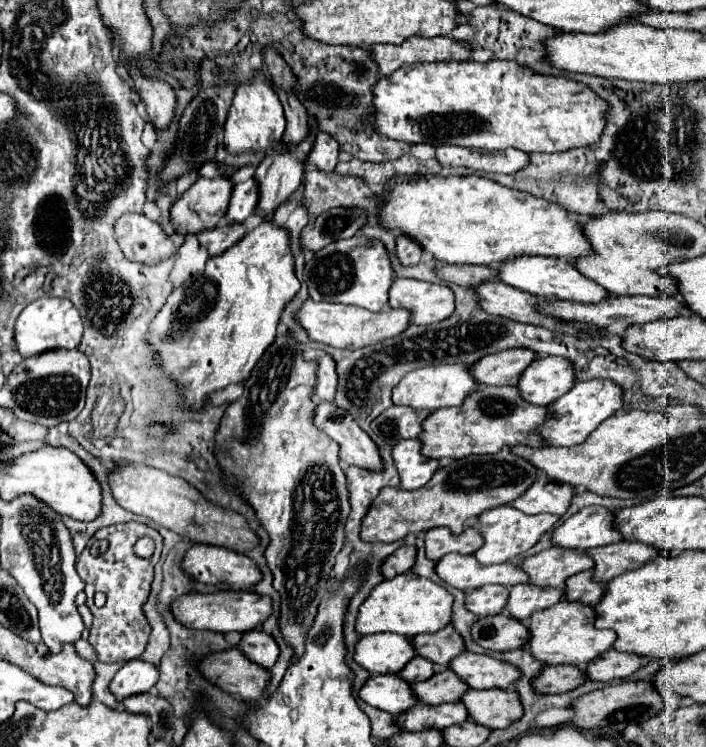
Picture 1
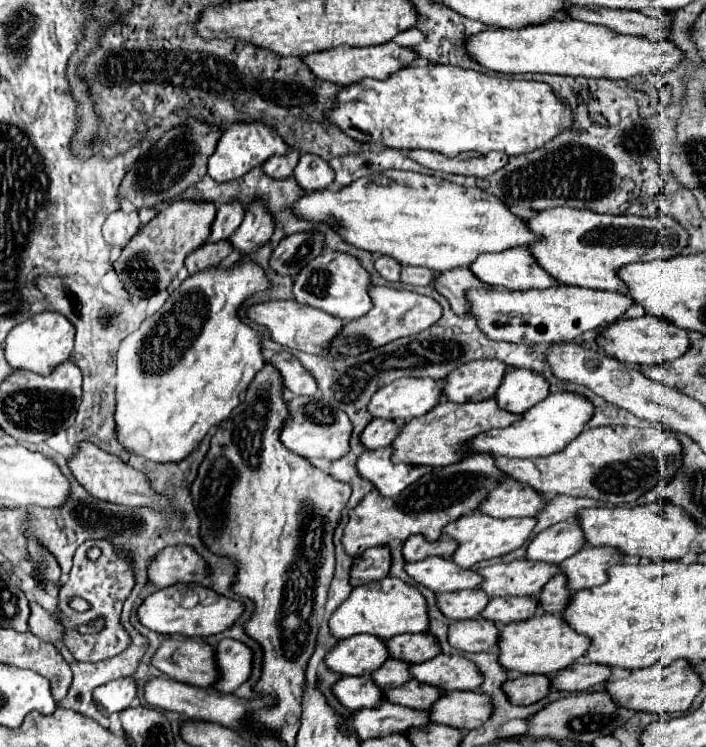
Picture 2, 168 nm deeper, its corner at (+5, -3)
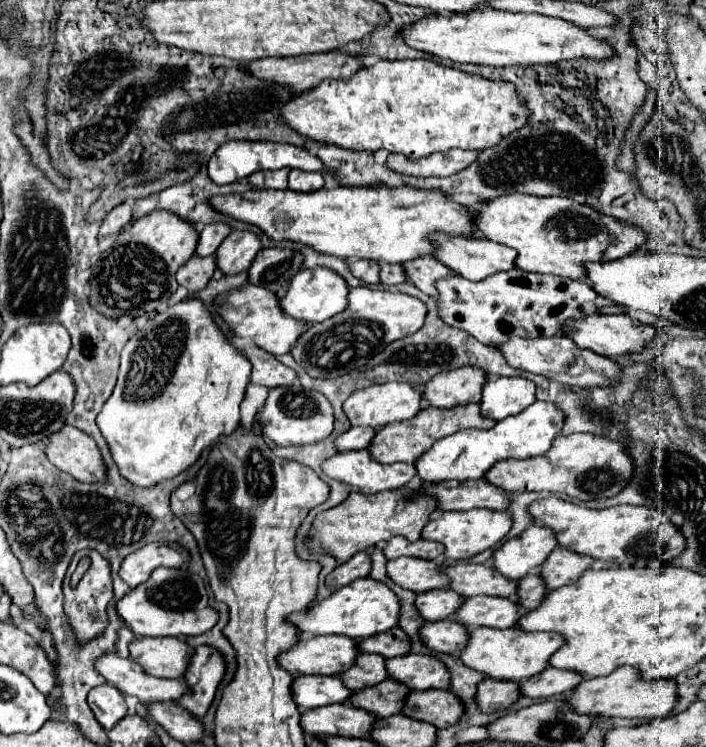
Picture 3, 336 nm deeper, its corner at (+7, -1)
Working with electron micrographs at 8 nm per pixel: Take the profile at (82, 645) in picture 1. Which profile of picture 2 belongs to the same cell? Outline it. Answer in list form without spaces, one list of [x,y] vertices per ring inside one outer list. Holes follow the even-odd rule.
[[[31,603],[29,629],[31,629],[31,633],[35,633],[41,639],[51,641],[51,643],[63,641],[63,637],[65,637],[65,627],[59,621],[55,621],[55,617],[37,603]]]

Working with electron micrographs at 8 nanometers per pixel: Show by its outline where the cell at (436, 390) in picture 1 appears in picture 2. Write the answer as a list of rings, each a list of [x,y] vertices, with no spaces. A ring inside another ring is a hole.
[[[401,377],[381,387],[369,403],[373,417],[411,421],[443,399],[443,387],[431,377]]]

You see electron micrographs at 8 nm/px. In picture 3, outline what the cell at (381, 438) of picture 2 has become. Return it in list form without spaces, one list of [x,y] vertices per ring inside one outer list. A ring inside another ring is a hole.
[[[351,427],[343,435],[335,439],[335,449],[337,451],[351,451],[351,449],[367,449],[369,441],[373,439],[373,429],[361,429],[361,427]]]

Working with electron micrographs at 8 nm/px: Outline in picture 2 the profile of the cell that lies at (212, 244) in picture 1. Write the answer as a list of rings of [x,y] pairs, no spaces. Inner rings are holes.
[[[227,239],[217,243],[203,243],[191,255],[187,255],[185,267],[189,269],[189,275],[193,275],[197,271],[203,271],[209,265],[219,265],[219,261],[225,259],[231,251],[233,251],[233,245]]]

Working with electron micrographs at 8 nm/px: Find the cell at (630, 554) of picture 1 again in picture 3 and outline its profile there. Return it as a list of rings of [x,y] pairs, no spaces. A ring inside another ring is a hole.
[[[555,547],[553,553],[543,561],[539,575],[541,575],[547,591],[551,591],[551,589],[557,589],[557,587],[577,581],[577,577],[593,563],[595,561],[589,557],[573,555],[567,549]]]

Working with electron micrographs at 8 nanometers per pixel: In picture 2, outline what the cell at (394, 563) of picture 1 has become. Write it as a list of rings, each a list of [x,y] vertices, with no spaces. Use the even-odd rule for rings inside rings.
[[[373,547],[353,559],[351,585],[365,585],[389,575],[391,551],[389,547]]]

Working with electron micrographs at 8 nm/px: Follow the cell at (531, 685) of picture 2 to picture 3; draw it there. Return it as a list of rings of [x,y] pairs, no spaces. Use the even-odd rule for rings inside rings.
[[[479,681],[475,701],[483,713],[497,713],[511,707],[521,697],[519,685],[511,681]]]

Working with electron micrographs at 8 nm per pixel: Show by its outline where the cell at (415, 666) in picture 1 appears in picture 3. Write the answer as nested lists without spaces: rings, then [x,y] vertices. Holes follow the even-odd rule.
[[[359,653],[353,667],[339,673],[339,679],[347,689],[359,691],[377,681],[385,681],[385,659],[373,653]]]

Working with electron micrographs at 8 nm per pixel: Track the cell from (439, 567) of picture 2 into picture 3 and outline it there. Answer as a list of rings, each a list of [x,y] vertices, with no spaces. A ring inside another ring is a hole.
[[[399,557],[391,559],[387,563],[387,575],[403,589],[409,589],[413,593],[439,589],[445,585],[441,581],[441,573],[437,573],[441,565],[435,561],[421,561],[411,557]]]

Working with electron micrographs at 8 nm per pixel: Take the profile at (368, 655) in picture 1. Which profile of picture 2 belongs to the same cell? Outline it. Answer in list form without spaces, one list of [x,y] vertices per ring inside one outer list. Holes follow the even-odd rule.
[[[355,635],[339,641],[327,655],[327,667],[346,676],[371,677],[385,661],[389,651],[375,635]]]

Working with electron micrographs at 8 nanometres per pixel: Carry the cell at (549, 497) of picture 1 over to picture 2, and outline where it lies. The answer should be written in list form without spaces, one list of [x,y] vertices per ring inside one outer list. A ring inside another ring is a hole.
[[[509,479],[491,493],[491,499],[487,499],[487,505],[479,507],[479,511],[499,519],[535,517],[539,511],[543,511],[545,503],[547,499],[539,491],[533,491],[531,487],[525,487],[525,483]]]

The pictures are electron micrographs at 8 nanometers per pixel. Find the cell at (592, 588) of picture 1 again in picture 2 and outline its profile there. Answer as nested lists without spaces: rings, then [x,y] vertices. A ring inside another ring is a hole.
[[[559,573],[549,579],[549,583],[543,587],[539,603],[547,613],[563,615],[567,603],[571,601],[571,591],[567,591],[567,575]]]

